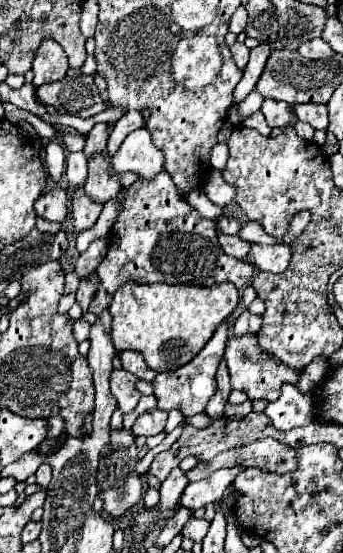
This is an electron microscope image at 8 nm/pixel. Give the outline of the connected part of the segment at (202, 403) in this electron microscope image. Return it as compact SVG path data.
M229 320L221 322L217 326L217 330L213 332L213 338L203 346L203 350L185 366L177 368L177 370L167 370L167 372L159 372L157 378L153 380L155 386L155 398L157 398L157 406L165 412L177 408L183 412L183 416L193 416L205 410L209 398L216 392L215 374L219 365L219 360L223 358L225 352L225 342L229 338Z

